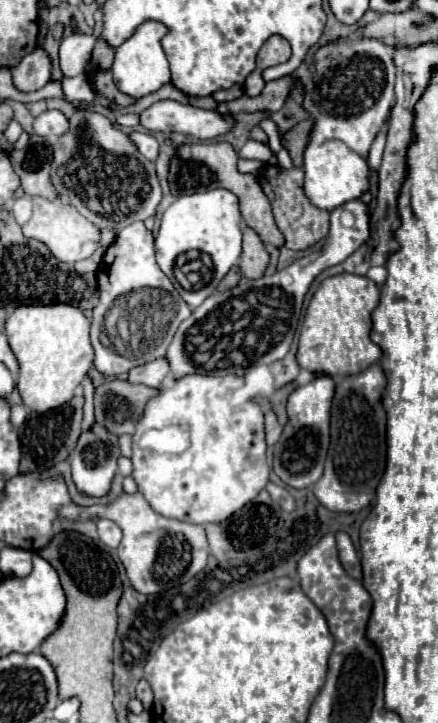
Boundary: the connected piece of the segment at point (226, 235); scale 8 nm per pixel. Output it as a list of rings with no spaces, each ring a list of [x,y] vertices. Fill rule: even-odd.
[[[213,188],[191,196],[179,196],[163,214],[161,228],[155,238],[155,250],[157,250],[157,264],[159,268],[169,276],[175,290],[181,294],[181,298],[191,306],[197,308],[207,296],[211,296],[221,282],[221,278],[229,272],[229,268],[239,260],[241,256],[241,212],[239,212],[239,200],[233,192],[225,188]],[[189,250],[201,250],[211,254],[215,264],[215,278],[209,286],[205,286],[199,292],[187,292],[181,288],[181,284],[173,276],[173,264],[177,256],[189,252]]]

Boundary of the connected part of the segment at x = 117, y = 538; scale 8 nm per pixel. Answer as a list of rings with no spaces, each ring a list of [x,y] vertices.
[[[99,520],[97,522],[97,530],[99,530],[99,538],[103,544],[107,544],[109,548],[117,548],[121,542],[121,530],[115,522],[111,520]]]

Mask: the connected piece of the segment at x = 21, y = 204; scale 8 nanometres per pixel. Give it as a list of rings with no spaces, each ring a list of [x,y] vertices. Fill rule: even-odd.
[[[23,196],[23,198],[15,200],[11,214],[15,216],[15,220],[17,220],[19,224],[25,224],[25,222],[31,218],[31,198],[29,198],[29,196]]]

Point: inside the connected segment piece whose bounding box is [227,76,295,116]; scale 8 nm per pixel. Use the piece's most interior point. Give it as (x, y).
(274, 95)

